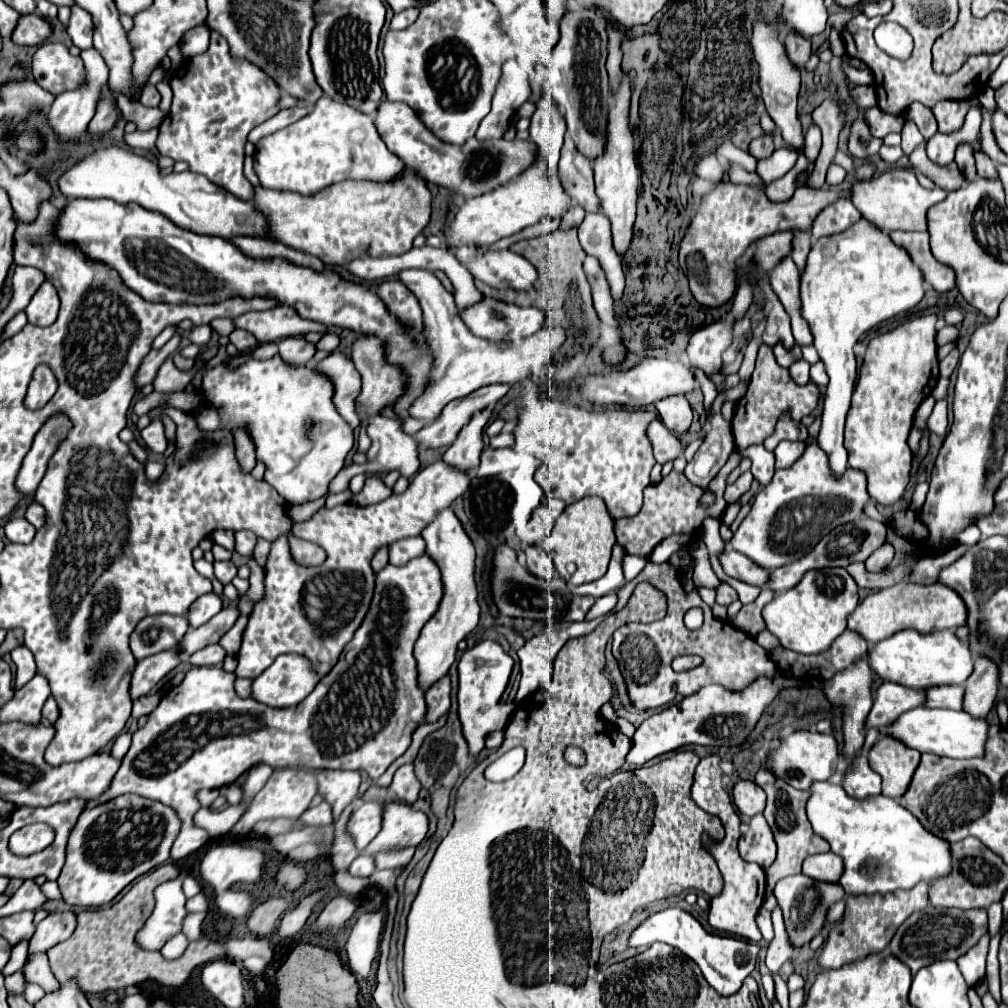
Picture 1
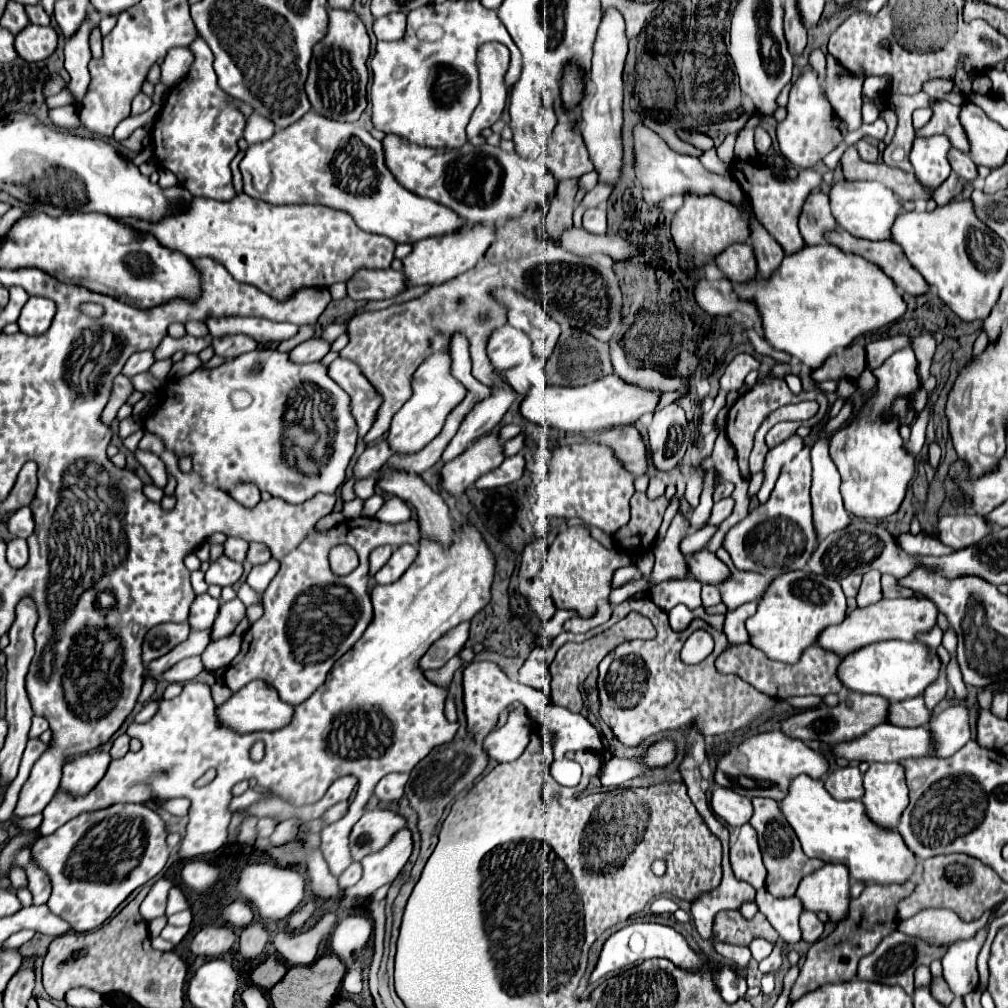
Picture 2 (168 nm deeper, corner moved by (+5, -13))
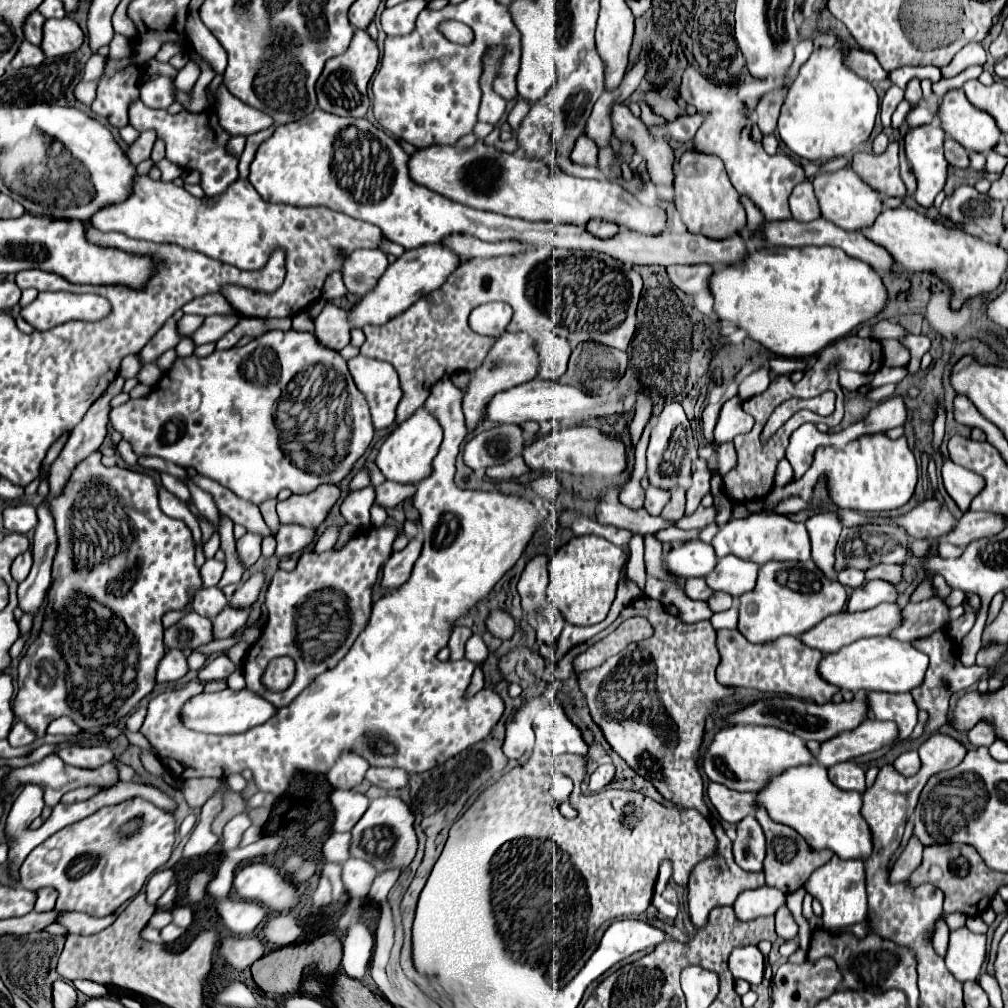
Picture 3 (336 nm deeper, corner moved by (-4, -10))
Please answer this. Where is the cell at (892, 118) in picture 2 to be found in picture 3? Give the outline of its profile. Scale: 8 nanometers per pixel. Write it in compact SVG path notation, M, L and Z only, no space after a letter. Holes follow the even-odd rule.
M893 141L883 154L857 152L851 160L851 170L885 196L905 198L907 188L899 176L899 145Z

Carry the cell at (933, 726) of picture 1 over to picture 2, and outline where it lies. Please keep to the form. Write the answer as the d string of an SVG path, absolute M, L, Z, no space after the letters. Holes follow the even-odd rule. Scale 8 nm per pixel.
M880 723L876 727L872 727L866 735L860 735L852 741L844 741L834 745L830 751L836 759L848 759L848 761L868 761L868 763L890 763L890 761L900 761L900 759L908 759L908 757L930 757L932 749L930 749L930 731L924 727L914 727L914 729L904 729L904 727L896 727L890 723Z

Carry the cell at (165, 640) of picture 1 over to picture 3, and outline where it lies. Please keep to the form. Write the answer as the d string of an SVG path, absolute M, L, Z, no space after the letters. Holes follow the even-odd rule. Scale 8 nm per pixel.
M197 612L187 614L185 618L181 618L177 624L169 626L165 630L165 648L173 650L185 650L185 648L197 648L203 646L211 640L211 620L199 616Z

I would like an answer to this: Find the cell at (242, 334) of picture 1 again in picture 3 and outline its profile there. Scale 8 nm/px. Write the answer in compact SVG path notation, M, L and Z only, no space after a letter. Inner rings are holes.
M241 318L241 320L237 322L237 326L235 326L231 332L227 332L225 338L221 338L221 340L217 342L217 350L229 350L229 348L233 348L243 336L259 338L259 336L263 336L263 334L269 332L269 330L280 328L281 324L282 331L288 331L292 326L292 318Z

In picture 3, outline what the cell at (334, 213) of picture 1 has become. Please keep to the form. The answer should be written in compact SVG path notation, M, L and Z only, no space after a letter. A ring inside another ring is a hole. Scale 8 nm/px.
M137 176L133 194L121 204L99 210L91 218L91 224L101 232L121 232L133 240L197 250L241 270L265 268L277 248L285 250L287 276L275 294L265 296L263 292L239 286L223 286L221 290L239 312L253 318L293 318L321 296L325 280L329 274L341 272L341 264L345 264L349 252L357 248L381 248L383 240L383 232L377 226L323 206L297 208L269 204L261 200L249 180L237 180L219 196L195 198L173 182L155 182L149 176Z

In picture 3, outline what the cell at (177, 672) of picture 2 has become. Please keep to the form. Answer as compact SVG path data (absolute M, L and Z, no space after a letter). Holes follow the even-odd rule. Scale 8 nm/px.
M169 650L157 668L157 680L161 684L175 682L187 674L189 674L189 664L187 664L187 656L181 650Z

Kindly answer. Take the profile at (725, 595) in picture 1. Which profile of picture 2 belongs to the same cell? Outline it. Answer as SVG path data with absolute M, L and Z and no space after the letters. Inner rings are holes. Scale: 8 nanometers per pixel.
M702 585L702 605L710 607L710 605L718 605L720 603L720 593L716 591L714 585Z

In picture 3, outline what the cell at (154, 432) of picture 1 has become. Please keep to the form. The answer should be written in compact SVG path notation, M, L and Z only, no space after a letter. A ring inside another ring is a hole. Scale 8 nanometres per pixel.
M161 472L161 482L163 482L163 486L165 486L171 494L175 494L177 498L181 498L183 502L189 500L189 488L187 488L179 478L175 478L175 476L167 474L167 472Z

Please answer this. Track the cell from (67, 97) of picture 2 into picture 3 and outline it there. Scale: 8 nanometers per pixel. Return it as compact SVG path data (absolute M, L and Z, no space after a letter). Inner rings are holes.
M81 82L77 84L77 90L75 90L75 100L83 102L85 106L89 106L93 100L95 100L95 82Z

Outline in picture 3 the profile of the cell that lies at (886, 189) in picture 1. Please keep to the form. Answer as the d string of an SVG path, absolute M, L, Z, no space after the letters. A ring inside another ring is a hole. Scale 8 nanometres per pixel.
M843 168L831 174L829 172L817 174L813 180L813 186L817 192L823 218L837 224L843 230L861 230L861 228L873 226L873 220L877 220L877 216L885 208L881 202L881 194L873 192L873 188L865 184L865 180L859 180L859 176L851 168Z

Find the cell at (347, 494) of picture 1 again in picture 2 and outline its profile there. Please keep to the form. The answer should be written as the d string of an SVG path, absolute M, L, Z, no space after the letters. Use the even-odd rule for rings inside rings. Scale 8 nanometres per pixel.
M369 477L368 479L362 479L357 481L354 485L354 491L358 498L366 500L375 493L376 478Z

